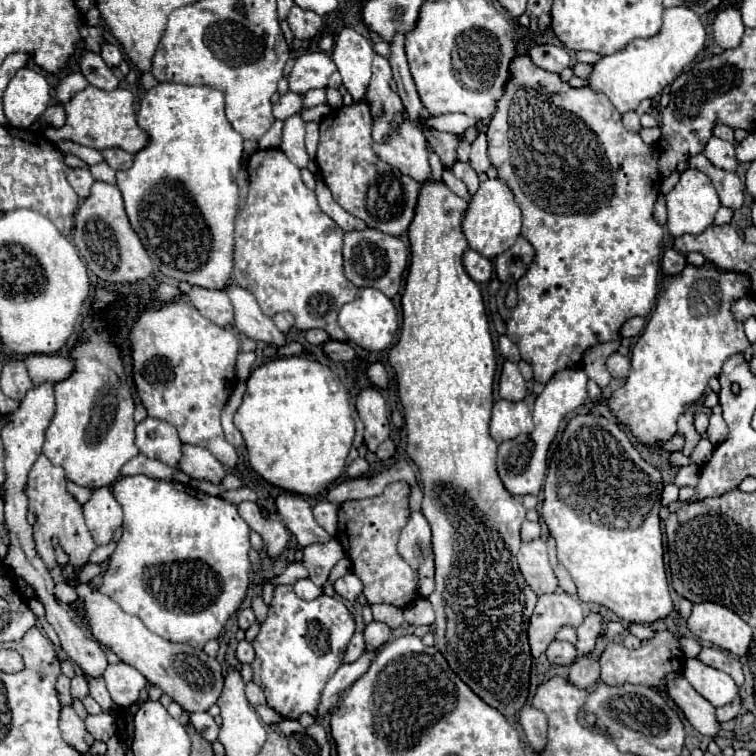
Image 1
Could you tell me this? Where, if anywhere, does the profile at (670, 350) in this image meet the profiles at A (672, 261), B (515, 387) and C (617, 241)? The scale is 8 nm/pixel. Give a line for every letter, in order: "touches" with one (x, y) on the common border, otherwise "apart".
A: touches (675, 273)
B: apart
C: touches (656, 298)

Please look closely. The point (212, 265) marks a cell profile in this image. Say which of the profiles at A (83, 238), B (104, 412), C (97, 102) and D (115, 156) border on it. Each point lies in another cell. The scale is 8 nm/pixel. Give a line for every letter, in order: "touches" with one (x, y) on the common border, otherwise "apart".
A: touches (134, 229)
B: apart
C: touches (142, 129)
D: touches (129, 167)

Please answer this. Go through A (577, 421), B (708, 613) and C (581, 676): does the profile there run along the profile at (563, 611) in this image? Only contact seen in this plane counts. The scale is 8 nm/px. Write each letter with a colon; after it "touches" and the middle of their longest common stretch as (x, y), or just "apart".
A: touches (579, 599)
B: apart
C: apart

